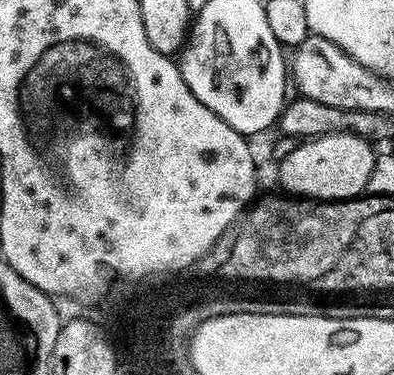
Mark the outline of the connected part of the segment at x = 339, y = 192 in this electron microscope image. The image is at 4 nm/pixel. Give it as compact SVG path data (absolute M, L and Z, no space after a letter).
M328 133L298 143L295 150L279 160L278 181L298 197L311 197L314 201L343 203L363 196L372 173L376 149L365 137L355 133Z

